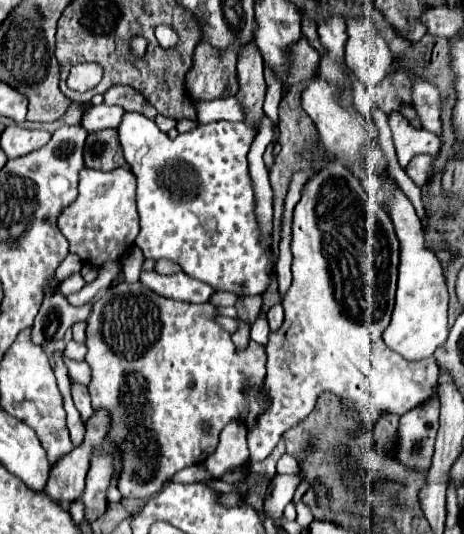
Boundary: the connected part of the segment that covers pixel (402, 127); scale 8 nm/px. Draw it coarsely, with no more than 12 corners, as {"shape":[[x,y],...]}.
{"shape":[[399,111],[387,115],[403,169],[415,155],[434,156],[441,140],[413,127]]}

